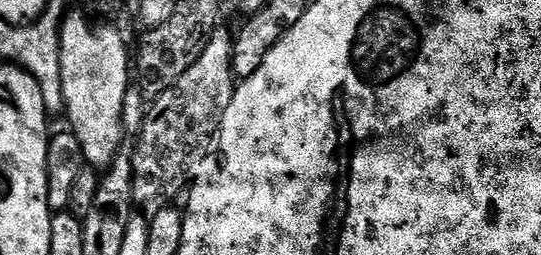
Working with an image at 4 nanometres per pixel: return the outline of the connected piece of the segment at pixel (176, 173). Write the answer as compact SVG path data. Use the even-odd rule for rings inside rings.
M223 27L216 28L197 63L169 91L150 102L143 130L137 135L139 142L133 145L131 155L133 202L140 214L148 218L157 215L157 211L168 208L174 202L171 200L192 184L195 168L206 159L207 148L210 145L212 148L219 124L235 94L237 78L231 70L232 55L232 34L227 34Z

